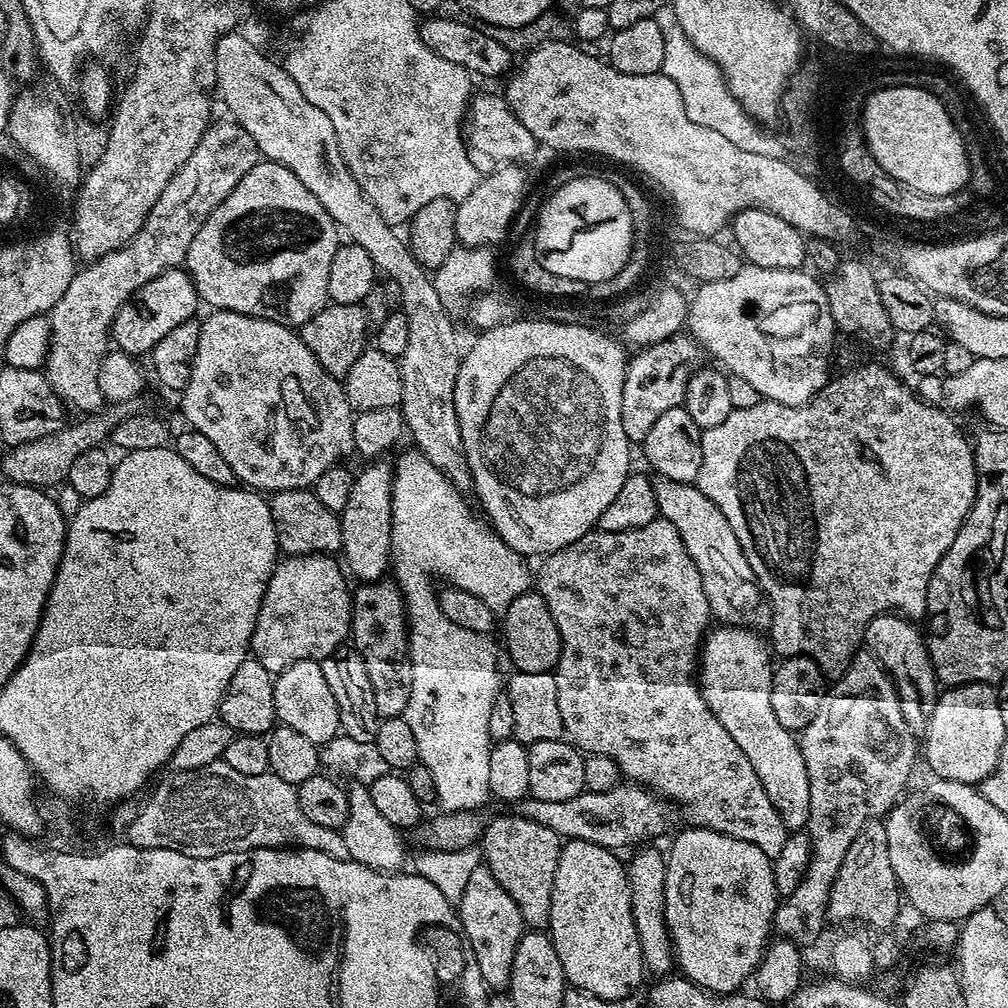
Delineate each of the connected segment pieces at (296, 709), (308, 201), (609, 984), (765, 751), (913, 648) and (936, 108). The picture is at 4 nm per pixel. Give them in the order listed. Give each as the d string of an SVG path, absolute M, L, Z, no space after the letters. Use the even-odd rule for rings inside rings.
M303 660L294 662L286 670L282 670L274 679L274 710L280 724L290 726L290 730L298 730L305 738L310 738L317 746L331 742L341 731L338 702L334 700L333 691L326 682L321 661Z
M277 164L275 166L266 166L259 169L260 176L257 174L244 175L238 184L233 184L228 188L228 197L226 195L221 199L219 206L215 208L206 218L206 222L198 230L198 234L194 238L194 242L190 242L190 250L188 251L188 259L186 261L186 271L196 284L196 295L201 301L204 300L216 310L227 310L230 312L241 312L247 316L261 316L264 320L276 320L280 324L289 326L299 326L310 322L310 318L314 318L314 314L318 314L318 310L322 310L329 303L328 299L328 283L330 282L330 262L334 262L334 252L342 243L342 236L335 222L330 218L330 214L324 212L322 202L318 202L318 198L314 198L314 194L310 194L310 190L306 190L306 186L302 186L302 182L298 182L298 178L294 178L294 174L286 166Z
M568 840L560 849L558 870L554 874L550 935L562 962L564 979L573 989L589 992L603 1000L627 1001L626 998L646 976L644 955L631 917L631 898L625 865L615 851L585 840Z
M713 627L707 633L698 657L698 683L710 710L722 722L722 726L726 726L726 734L730 734L730 738L738 742L750 766L754 766L754 774L758 774L766 794L770 794L770 800L774 802L782 822L789 830L800 830L808 821L810 790L808 789L807 770L797 737L784 729L778 722L778 718L774 718L774 706L770 706L770 688L774 668L771 663L768 665L769 645L765 641L763 644L760 639L757 633L746 628Z
M884 613L874 617L864 631L863 645L880 665L893 678L901 702L904 720L913 733L922 734L927 731L928 724L934 714L934 706L940 688L933 670L925 637L915 626L895 613Z
M902 85L900 88L880 86L877 89L873 96L869 95L865 99L862 119L865 141L872 153L872 159L880 164L886 175L907 189L922 195L942 196L942 164L952 164L952 156L960 158L963 155L960 140L948 123L948 116L941 111L940 104L931 96L925 95L921 88Z

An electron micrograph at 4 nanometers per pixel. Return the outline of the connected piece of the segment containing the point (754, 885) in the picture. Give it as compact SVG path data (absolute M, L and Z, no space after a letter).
M690 826L686 832L680 832L676 836L676 841L672 844L672 849L666 852L667 868L665 870L665 918L668 923L668 932L672 935L672 947L674 949L674 960L679 970L685 977L704 988L710 993L733 994L739 993L744 983L753 979L754 973L760 967L760 961L764 958L764 953L773 935L773 920L775 918L776 907L778 905L778 893L774 874L772 873L772 860L758 850L750 842L742 842L738 838L730 838L721 832L715 832L709 828L698 828Z

